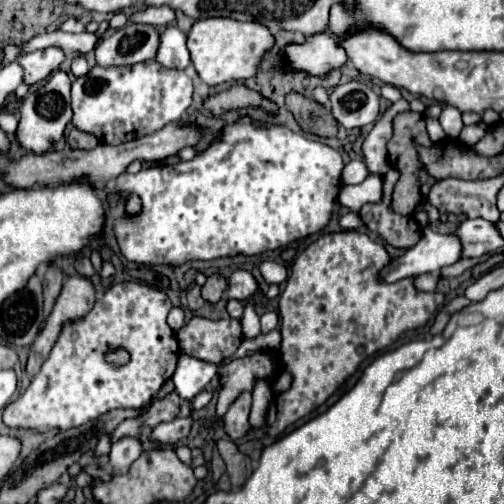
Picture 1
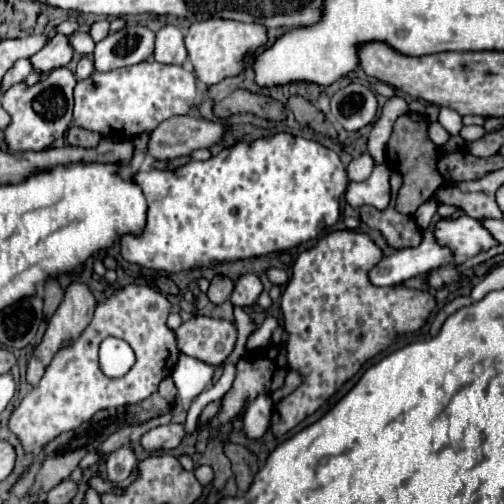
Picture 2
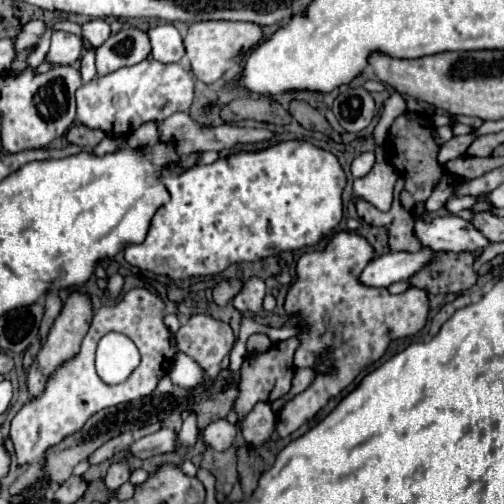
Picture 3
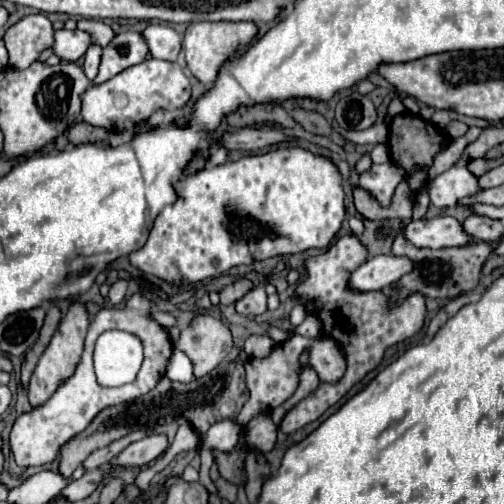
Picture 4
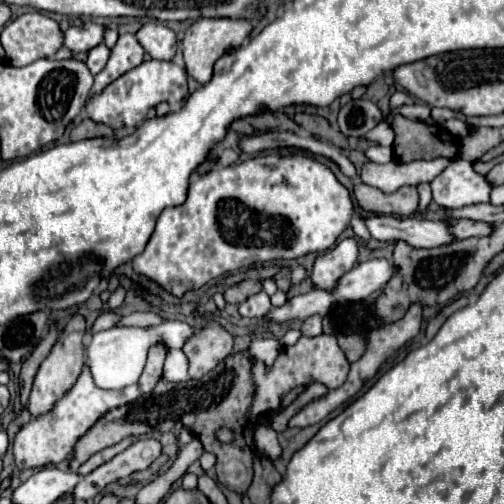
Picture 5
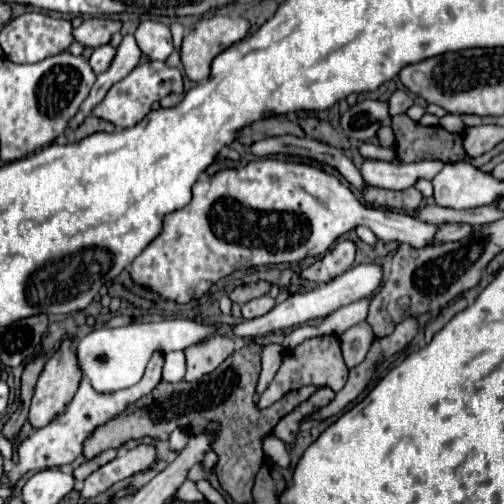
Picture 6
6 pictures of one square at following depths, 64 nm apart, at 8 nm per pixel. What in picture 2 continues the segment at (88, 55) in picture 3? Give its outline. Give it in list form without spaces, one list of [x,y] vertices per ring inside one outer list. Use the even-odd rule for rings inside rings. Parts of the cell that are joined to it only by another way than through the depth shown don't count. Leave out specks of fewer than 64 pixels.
[[[82,56],[78,66],[76,66],[76,72],[74,72],[76,78],[88,78],[92,72],[94,72],[94,64],[86,56]]]

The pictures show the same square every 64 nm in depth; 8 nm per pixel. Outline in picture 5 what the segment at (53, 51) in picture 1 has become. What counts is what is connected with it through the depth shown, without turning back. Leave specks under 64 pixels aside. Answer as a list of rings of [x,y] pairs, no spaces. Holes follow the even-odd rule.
[[[86,22],[80,28],[70,26],[62,34],[62,46],[72,50],[72,54],[88,52],[90,48],[94,48],[94,46],[98,46],[102,42],[102,32],[104,32],[104,26],[94,24],[94,22]]]

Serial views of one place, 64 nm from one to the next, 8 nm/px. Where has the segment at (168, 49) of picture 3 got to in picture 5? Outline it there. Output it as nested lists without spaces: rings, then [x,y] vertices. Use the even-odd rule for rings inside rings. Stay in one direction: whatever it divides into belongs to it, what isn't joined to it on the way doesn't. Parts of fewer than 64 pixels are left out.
[[[148,22],[144,24],[136,38],[144,46],[144,50],[156,60],[172,60],[178,48],[176,34],[162,22]]]

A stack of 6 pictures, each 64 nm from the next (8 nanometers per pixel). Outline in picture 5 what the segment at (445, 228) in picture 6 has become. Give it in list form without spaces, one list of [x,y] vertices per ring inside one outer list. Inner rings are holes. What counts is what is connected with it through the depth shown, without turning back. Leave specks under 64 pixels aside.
[[[460,220],[452,228],[456,238],[472,238],[472,236],[490,236],[494,232],[494,224],[476,222],[476,220]]]

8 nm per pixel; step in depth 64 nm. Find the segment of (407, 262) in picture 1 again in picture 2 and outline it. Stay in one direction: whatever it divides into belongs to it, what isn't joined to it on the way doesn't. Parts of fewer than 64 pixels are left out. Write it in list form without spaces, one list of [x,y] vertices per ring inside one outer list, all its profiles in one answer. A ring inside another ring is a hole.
[[[424,230],[424,238],[416,248],[404,248],[392,256],[384,256],[370,272],[370,280],[376,286],[394,286],[412,276],[422,276],[442,266],[454,264],[454,252],[450,246],[438,244],[434,232]]]

